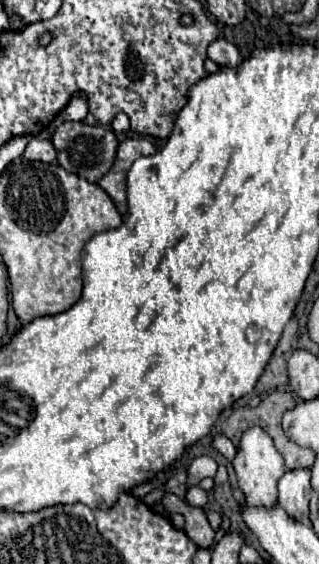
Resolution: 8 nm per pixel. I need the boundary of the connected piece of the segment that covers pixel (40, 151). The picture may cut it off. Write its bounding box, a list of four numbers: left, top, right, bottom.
[25,138,57,162]

